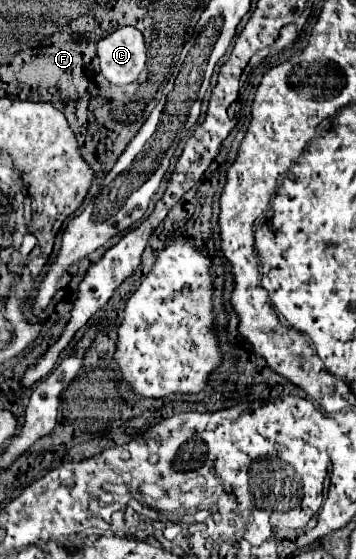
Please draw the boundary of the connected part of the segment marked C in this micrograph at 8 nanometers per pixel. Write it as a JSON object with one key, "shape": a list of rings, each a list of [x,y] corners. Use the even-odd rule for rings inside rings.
{"shape":[[[124,26],[98,42],[102,74],[118,86],[134,82],[146,68],[144,36],[134,26]]]}

